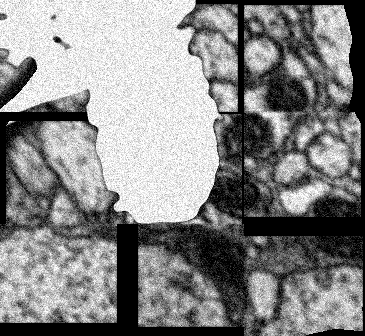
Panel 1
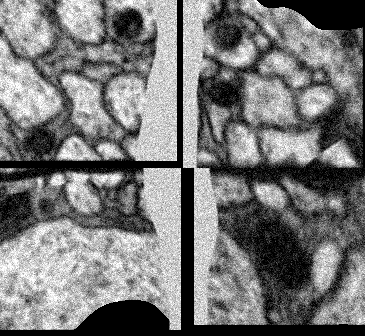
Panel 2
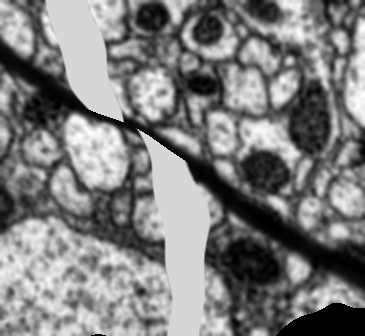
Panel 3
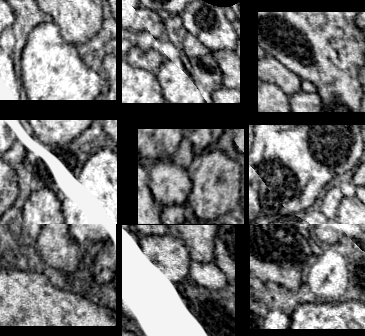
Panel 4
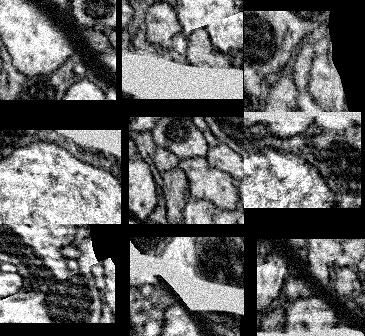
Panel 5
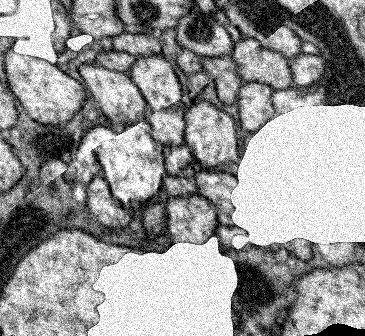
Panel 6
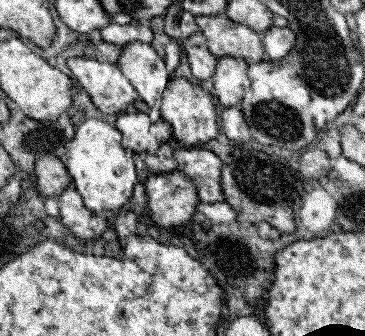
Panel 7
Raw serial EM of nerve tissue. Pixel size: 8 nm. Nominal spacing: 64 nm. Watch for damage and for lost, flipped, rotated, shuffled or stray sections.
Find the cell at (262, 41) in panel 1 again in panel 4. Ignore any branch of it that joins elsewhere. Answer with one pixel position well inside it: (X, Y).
(304, 106)

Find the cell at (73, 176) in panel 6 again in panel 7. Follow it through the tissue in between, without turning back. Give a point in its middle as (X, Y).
(52, 174)

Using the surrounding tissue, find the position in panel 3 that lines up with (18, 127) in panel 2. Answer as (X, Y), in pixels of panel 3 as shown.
(22, 91)

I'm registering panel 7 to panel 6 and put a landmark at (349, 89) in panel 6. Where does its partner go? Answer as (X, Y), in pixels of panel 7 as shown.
(324, 60)

